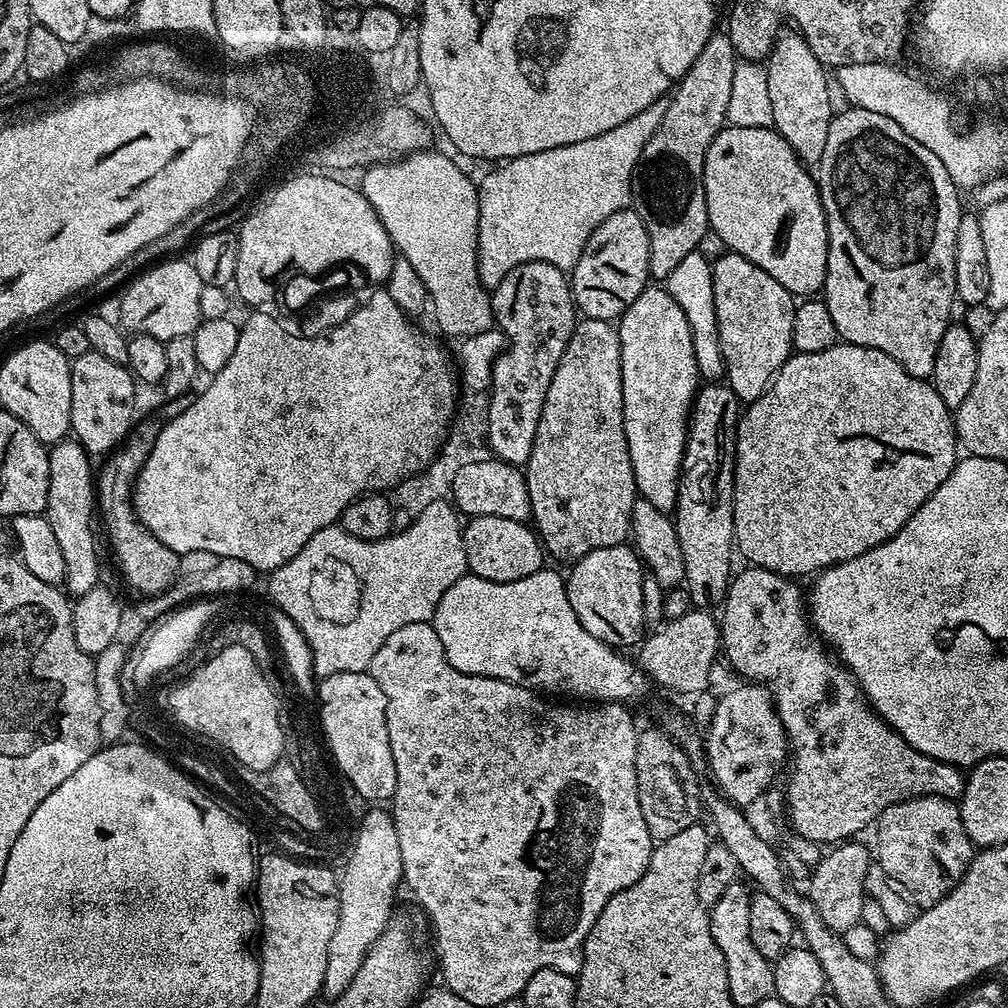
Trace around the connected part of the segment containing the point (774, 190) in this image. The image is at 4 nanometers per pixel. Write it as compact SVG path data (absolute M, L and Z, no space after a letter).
M725 126L710 142L710 150L706 150L706 158L704 159L704 193L706 194L706 210L708 211L708 226L714 233L718 234L718 238L722 238L725 249L729 252L736 252L742 258L746 258L750 262L754 262L754 266L758 266L762 270L766 270L766 274L770 274L770 278L774 278L774 282L778 282L785 290L791 292L796 298L812 298L823 289L824 279L826 278L826 258L828 257L828 219L824 213L824 203L820 197L820 185L817 177L812 176L809 169L794 154L794 150L790 146L790 142L786 142L786 138L782 138L773 127L770 128L734 128Z

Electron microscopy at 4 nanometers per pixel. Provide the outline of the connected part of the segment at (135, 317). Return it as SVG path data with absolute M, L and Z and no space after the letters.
M168 258L141 271L139 275L123 289L125 292L120 300L118 315L121 329L128 334L149 336L165 342L192 335L201 321L198 301L204 283L202 278L198 278L198 270L194 270L191 259Z

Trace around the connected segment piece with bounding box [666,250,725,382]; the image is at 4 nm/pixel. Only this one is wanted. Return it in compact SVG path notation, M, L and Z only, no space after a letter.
M700 251L686 254L674 270L670 270L666 287L670 298L678 302L682 314L686 314L686 322L690 326L690 338L694 342L694 362L700 371L701 381L720 382L725 379L724 355L722 342L718 334L718 310L714 310L714 274L713 261L707 260Z

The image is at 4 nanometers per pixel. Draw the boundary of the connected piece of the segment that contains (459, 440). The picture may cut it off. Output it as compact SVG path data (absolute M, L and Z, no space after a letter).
M491 328L483 331L482 334L465 337L461 344L460 360L458 356L460 399L444 443L441 444L435 459L423 472L409 476L392 490L393 503L397 507L402 506L408 518L418 516L422 510L436 501L449 499L454 477L463 466L473 462L484 462L490 458L490 450L481 434L487 431L488 396L492 390L492 369L507 349L507 340L503 331Z

